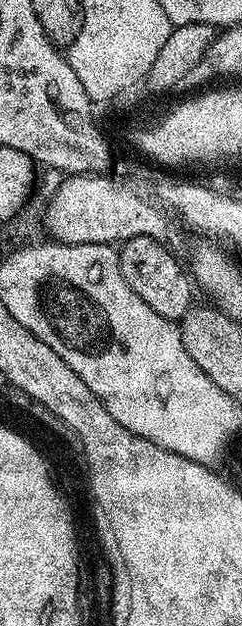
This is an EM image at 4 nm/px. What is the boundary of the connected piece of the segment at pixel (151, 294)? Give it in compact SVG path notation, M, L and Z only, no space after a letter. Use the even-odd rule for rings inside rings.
M136 236L132 240L121 243L118 250L120 272L124 272L124 280L128 280L128 288L152 308L152 312L160 312L160 316L171 320L179 320L192 307L190 301L190 286L192 278L189 273L182 271L180 263L174 259L172 251L166 247L165 241L148 236Z

